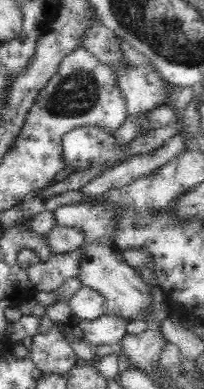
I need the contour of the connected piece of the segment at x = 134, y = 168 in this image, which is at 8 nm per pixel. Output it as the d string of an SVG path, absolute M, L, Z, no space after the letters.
M177 134L167 139L163 146L146 154L139 154L116 167L100 173L77 191L83 197L95 198L113 189L121 188L143 174L153 172L157 166L163 166L175 158L184 148L185 138Z

